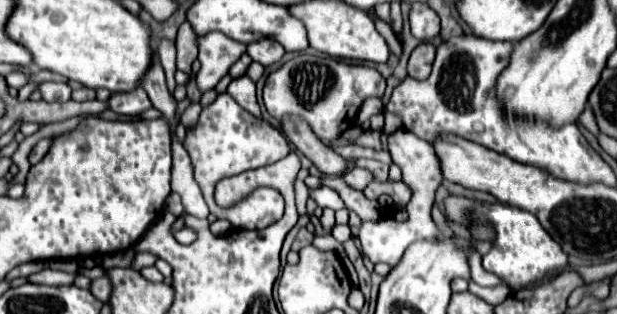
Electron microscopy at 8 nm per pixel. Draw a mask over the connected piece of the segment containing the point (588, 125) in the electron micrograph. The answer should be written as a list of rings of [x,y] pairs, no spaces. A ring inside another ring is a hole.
[[[586,106],[586,108],[584,108],[584,112],[580,114],[578,122],[580,122],[586,130],[590,130],[594,136],[598,134],[598,126],[596,126],[596,122],[594,122],[594,114],[592,114],[592,110],[590,110],[588,106]]]

